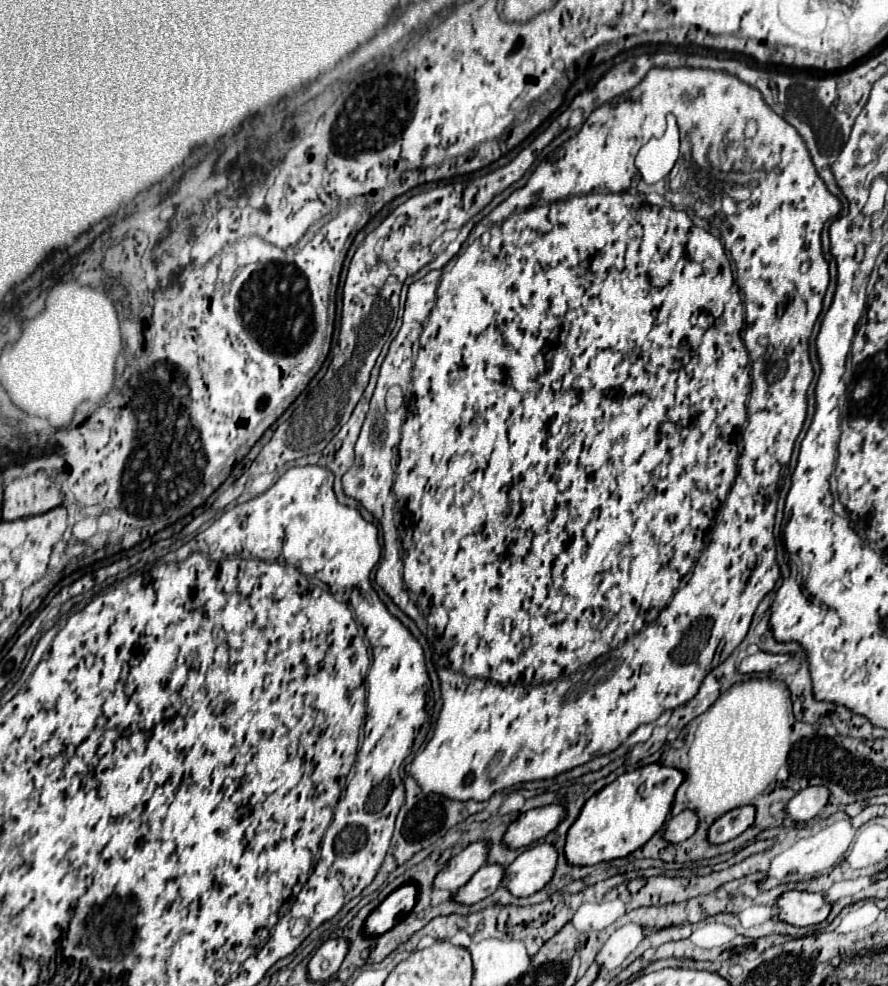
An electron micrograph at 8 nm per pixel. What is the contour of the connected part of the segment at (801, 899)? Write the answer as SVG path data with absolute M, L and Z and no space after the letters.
M785 891L781 893L775 905L779 907L775 919L789 923L793 927L821 923L831 911L831 903L827 903L821 893L809 891Z

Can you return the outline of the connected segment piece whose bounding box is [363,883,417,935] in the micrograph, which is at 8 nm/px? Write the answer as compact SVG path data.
M405 883L395 889L365 921L365 935L381 935L397 925L397 921L405 919L413 911L417 903L417 887L413 883Z

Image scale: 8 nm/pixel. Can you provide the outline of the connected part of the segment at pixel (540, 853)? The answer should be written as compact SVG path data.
M551 843L533 845L507 867L501 885L507 887L515 897L533 895L551 881L555 865L557 849Z

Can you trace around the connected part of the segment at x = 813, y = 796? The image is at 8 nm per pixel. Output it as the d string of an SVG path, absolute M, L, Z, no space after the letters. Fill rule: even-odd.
M807 787L787 803L787 813L791 819L803 823L817 817L827 807L827 801L829 801L827 787Z

